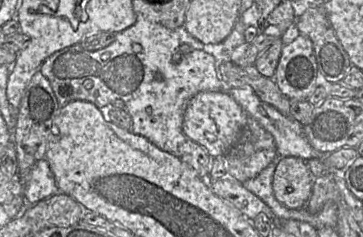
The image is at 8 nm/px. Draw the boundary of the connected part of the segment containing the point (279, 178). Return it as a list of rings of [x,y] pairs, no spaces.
[[[279,157],[275,167],[272,189],[275,198],[289,209],[300,209],[309,200],[313,173],[307,162],[298,157]]]

